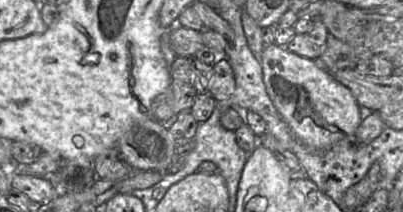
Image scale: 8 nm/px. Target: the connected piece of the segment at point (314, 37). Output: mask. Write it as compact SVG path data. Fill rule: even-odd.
M320 18L313 20L312 31L307 34L296 34L286 48L300 57L316 61L325 50L329 31Z

